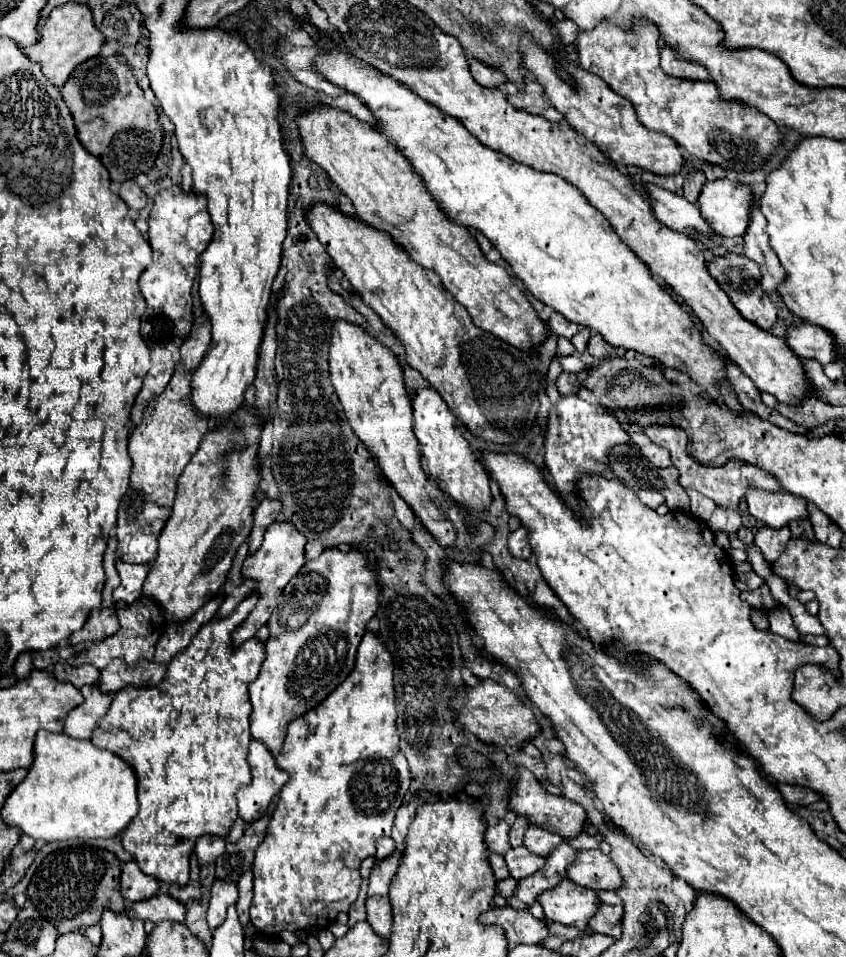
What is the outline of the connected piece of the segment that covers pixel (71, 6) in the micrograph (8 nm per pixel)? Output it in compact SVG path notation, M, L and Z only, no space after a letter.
M66 2L56 6L44 28L40 30L40 42L32 48L22 48L34 62L42 64L42 72L58 86L62 88L64 82L68 80L68 76L72 74L72 70L76 66L80 66L84 60L94 58L100 54L102 46L104 46L106 38L104 34L96 28L94 24L94 16L92 16L92 8L86 2Z

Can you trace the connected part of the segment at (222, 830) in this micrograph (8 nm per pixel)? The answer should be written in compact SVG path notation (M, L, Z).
M252 590L230 616L216 616L204 628L200 628L200 632L192 638L192 644L170 660L162 684L144 688L128 686L116 692L108 712L92 736L94 746L118 754L136 770L140 810L124 830L122 844L134 856L144 874L162 882L188 882L190 854L196 838L202 834L226 836L238 818L236 790L250 784L250 768L246 760L252 738L248 684L256 680L264 662L264 642L250 638L240 648L232 648L232 632L246 620L250 610L256 606L256 600L258 592Z

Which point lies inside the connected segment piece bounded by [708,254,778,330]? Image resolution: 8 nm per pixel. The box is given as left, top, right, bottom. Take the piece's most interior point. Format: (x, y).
(740, 279)

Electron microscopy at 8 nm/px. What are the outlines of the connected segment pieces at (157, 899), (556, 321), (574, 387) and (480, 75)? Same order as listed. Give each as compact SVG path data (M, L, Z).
M160 890L156 896L148 898L148 900L140 900L134 902L128 908L128 916L132 920L152 920L154 924L160 924L164 920L174 920L174 922L184 922L186 918L186 906L182 902L178 902L176 898L172 898L168 892Z
M552 312L550 320L548 320L548 328L550 328L552 334L564 336L564 338L568 338L568 340L580 332L580 326L576 326L576 324L572 324L572 322L568 322L568 320L564 320L564 316L560 316L558 312Z
M562 372L558 378L556 378L556 388L562 396L570 396L570 394L576 394L582 384L578 382L578 376L572 374L572 372Z
M472 60L470 72L472 72L474 80L476 80L480 86L484 86L484 88L500 88L502 84L506 84L506 76L504 76L502 72L494 70L494 68L478 62L478 60Z

